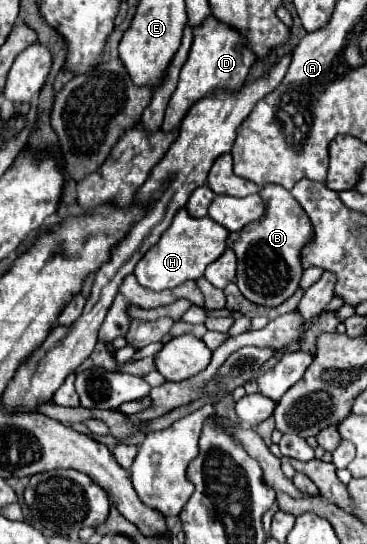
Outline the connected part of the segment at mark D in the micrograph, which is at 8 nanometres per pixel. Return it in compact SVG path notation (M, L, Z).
M214 17L204 21L204 25L200 25L200 27L194 27L194 43L192 43L190 55L188 55L188 61L184 63L184 67L180 71L178 87L170 97L166 117L162 123L162 131L166 131L166 133L174 131L182 123L186 113L202 97L208 97L216 89L236 93L244 85L244 79L246 79L252 63L254 63L254 55L252 55L252 51L246 49L246 39L232 27L216 21Z

